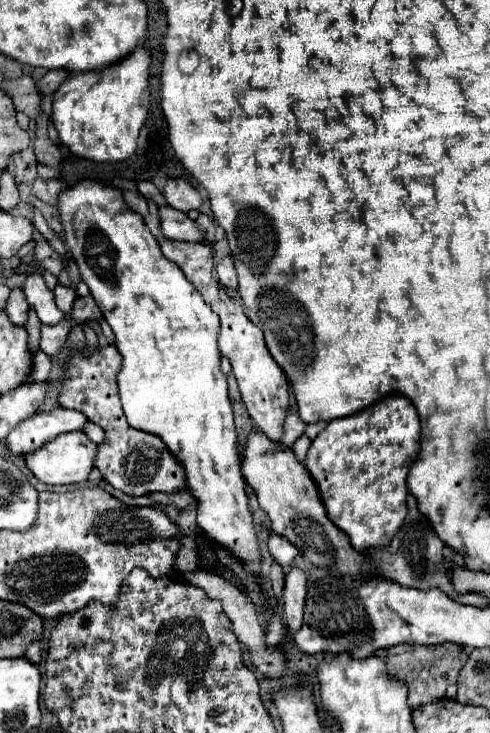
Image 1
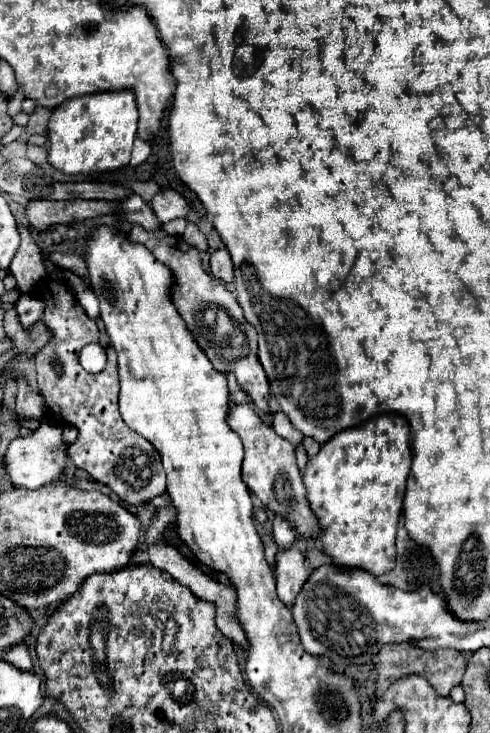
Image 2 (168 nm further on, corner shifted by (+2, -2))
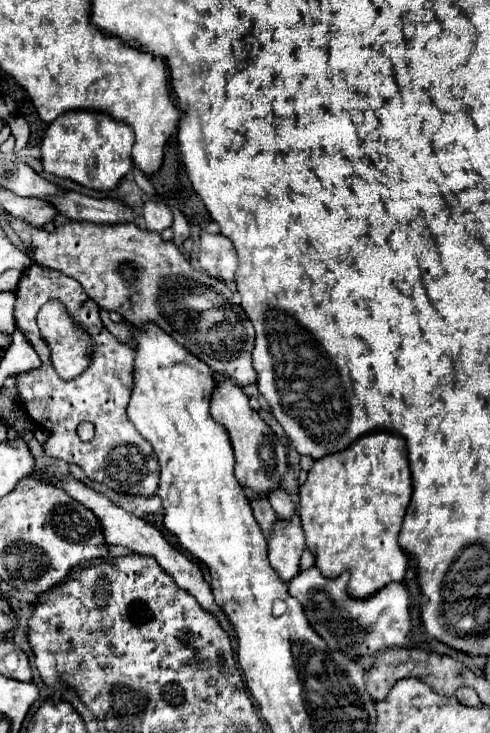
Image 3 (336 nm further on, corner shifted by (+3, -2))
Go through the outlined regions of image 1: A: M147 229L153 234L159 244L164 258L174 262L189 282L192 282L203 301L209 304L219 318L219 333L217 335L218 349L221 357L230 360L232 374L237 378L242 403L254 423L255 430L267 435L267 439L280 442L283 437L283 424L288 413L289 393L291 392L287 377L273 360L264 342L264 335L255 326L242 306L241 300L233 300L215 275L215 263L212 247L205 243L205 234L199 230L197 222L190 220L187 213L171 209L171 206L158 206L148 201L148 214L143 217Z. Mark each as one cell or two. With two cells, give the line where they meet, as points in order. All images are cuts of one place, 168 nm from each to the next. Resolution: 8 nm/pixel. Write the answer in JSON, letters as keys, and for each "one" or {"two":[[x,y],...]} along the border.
{"A":{"two":[[158,206],[159,231],[165,237],[203,242]]}}

